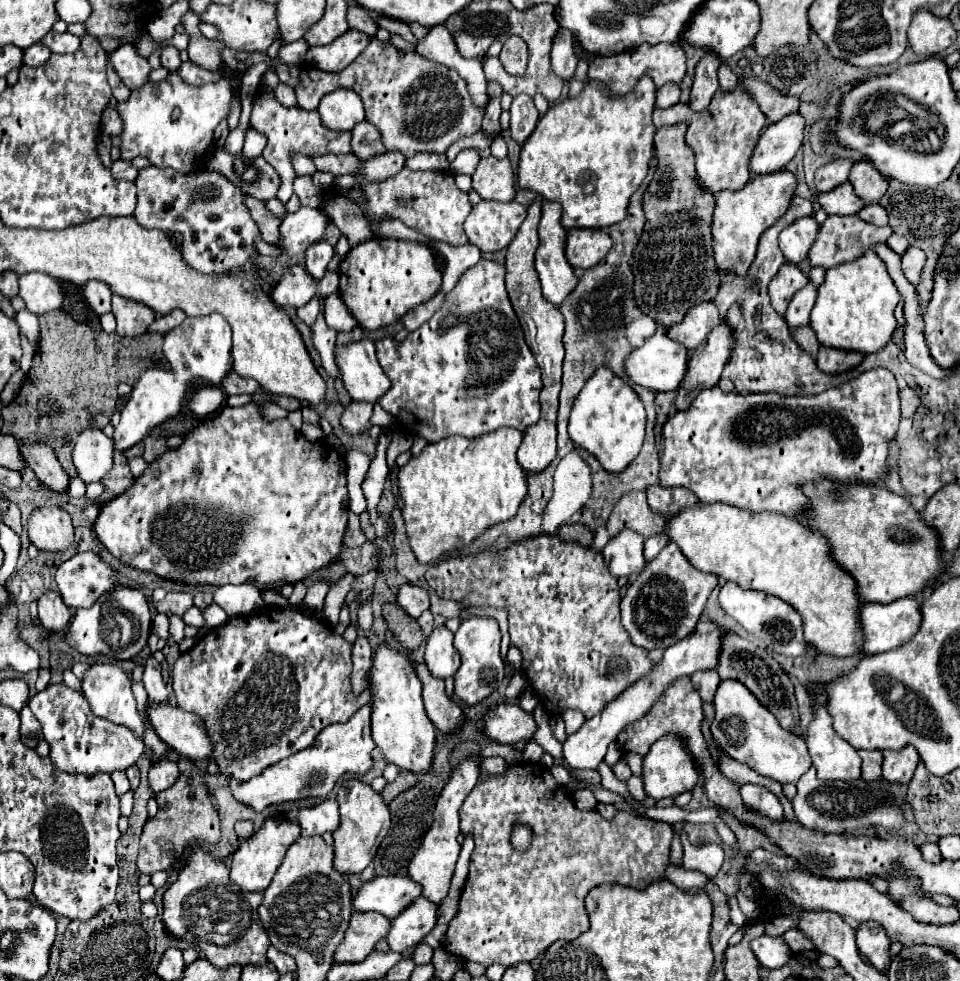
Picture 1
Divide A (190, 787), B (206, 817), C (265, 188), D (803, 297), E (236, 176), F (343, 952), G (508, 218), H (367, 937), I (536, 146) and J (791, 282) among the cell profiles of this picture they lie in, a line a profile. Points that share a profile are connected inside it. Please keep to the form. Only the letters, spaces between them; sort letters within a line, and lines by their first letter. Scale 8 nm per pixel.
A B
C E
D
F H
G
I
J

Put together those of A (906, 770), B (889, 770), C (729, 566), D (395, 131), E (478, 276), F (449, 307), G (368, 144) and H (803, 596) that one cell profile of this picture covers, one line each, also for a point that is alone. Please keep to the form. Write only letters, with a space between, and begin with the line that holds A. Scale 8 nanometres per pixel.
A B
C H
D
E F
G

